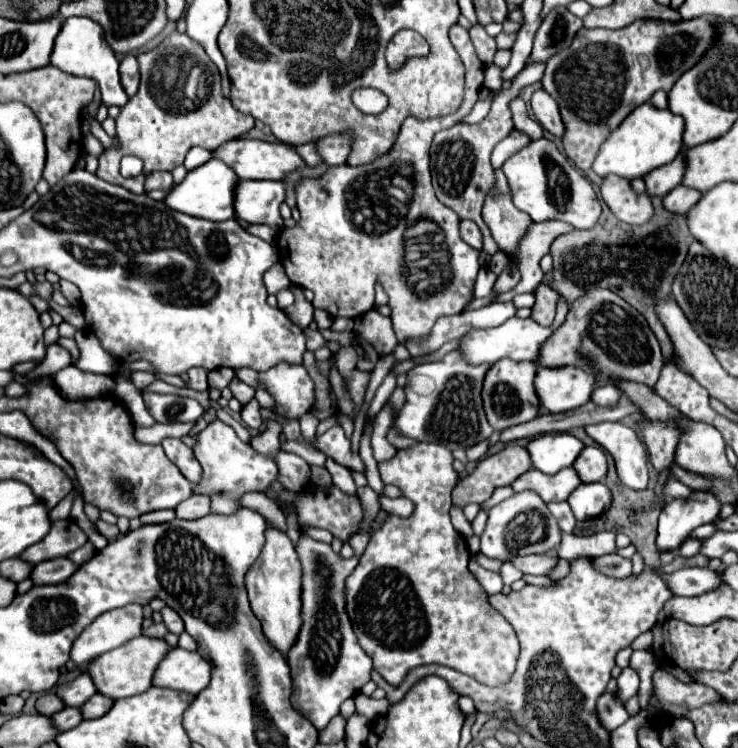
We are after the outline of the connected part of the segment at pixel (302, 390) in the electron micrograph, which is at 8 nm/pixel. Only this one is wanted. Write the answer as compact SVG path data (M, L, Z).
M275 364L275 368L269 368L267 372L255 372L251 368L241 368L237 372L237 378L245 384L257 388L259 384L265 386L265 390L273 396L275 408L273 414L285 418L285 420L299 420L303 414L311 412L315 404L315 380L309 376L309 370L303 364Z

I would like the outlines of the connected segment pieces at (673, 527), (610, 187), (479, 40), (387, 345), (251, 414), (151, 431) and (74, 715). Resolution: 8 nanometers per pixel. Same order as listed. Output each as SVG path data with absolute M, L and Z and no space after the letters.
M695 492L695 496L691 498L671 500L659 516L657 550L679 550L679 546L689 538L695 528L717 520L719 510L719 500L707 492Z
M607 176L601 186L601 196L611 212L625 224L641 226L653 216L651 198L647 194L635 194L625 178Z
M473 24L471 30L469 30L469 34L471 34L471 40L475 44L475 50L477 50L479 60L483 60L485 66L493 64L493 54L497 52L495 38L491 38L481 24Z
M365 312L355 320L355 330L359 336L369 340L375 350L385 356L395 350L397 346L397 336L391 328L391 320L387 316L381 316L379 312Z
M251 400L249 404L243 406L241 410L241 418L249 428L261 428L263 420L261 420L261 406L257 400Z
M153 424L151 428L135 428L135 438L139 442L145 444L159 444L163 438L167 436L175 436L181 438L185 434L189 434L189 430L193 428L193 424Z
M63 708L55 716L51 716L51 722L55 724L55 728L59 728L59 732L67 732L67 730L75 728L81 720L83 718L81 718L81 710L79 708Z

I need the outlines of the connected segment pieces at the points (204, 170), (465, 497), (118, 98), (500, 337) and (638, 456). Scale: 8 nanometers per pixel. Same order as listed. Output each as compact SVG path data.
M211 158L209 162L205 162L203 166L187 172L187 176L171 188L171 192L165 196L165 204L171 210L195 216L195 218L203 218L203 220L213 220L213 222L223 222L229 220L235 212L233 212L233 188L237 182L237 174L221 160Z
M507 444L501 452L483 458L473 472L457 482L451 494L453 504L459 508L467 504L483 504L495 488L511 484L527 470L531 470L529 452L523 446Z
M65 18L61 24L61 30L55 38L55 46L53 46L53 54L51 54L51 64L71 76L79 76L79 78L89 78L95 80L101 88L103 94L103 102L107 106L125 106L129 96L127 92L121 88L121 78L119 78L119 60L115 56L115 52L111 52L111 46L105 42L103 36L103 28L89 20L89 18Z
M559 294L559 308L557 308L557 318L553 322L553 326L545 328L539 326L537 322L529 320L529 318L517 318L513 316L511 320L503 322L501 326L495 328L479 328L479 330L471 330L465 336L461 336L461 344L459 344L459 352L461 356L469 362L469 364L495 364L501 358L511 358L511 360L535 360L539 346L555 332L555 328L565 320L569 312L569 304L567 300Z
M601 422L587 426L585 430L613 456L621 484L627 488L645 490L649 480L648 453L639 434L621 422Z

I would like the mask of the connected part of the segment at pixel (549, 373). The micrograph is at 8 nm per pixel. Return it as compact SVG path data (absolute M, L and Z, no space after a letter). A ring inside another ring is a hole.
M581 366L571 368L539 368L535 376L535 392L549 412L567 412L591 400L595 376Z

